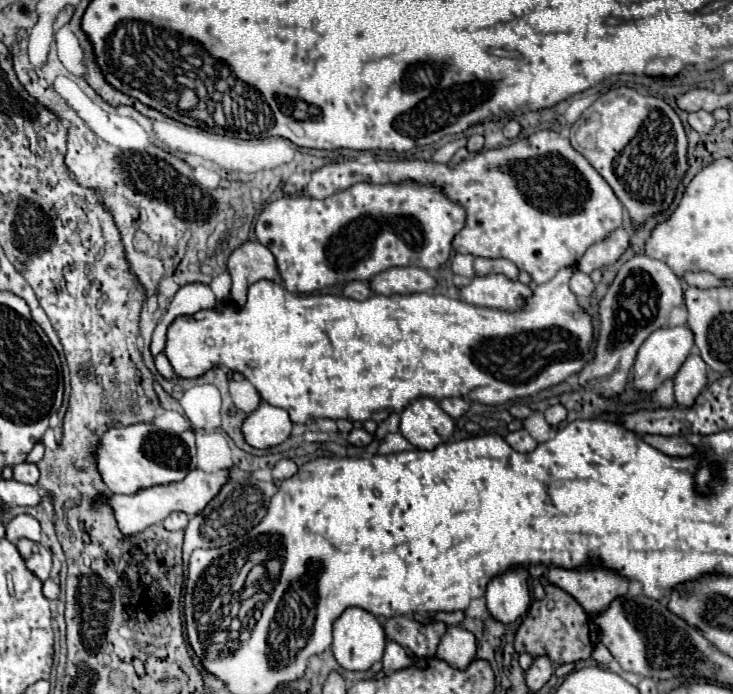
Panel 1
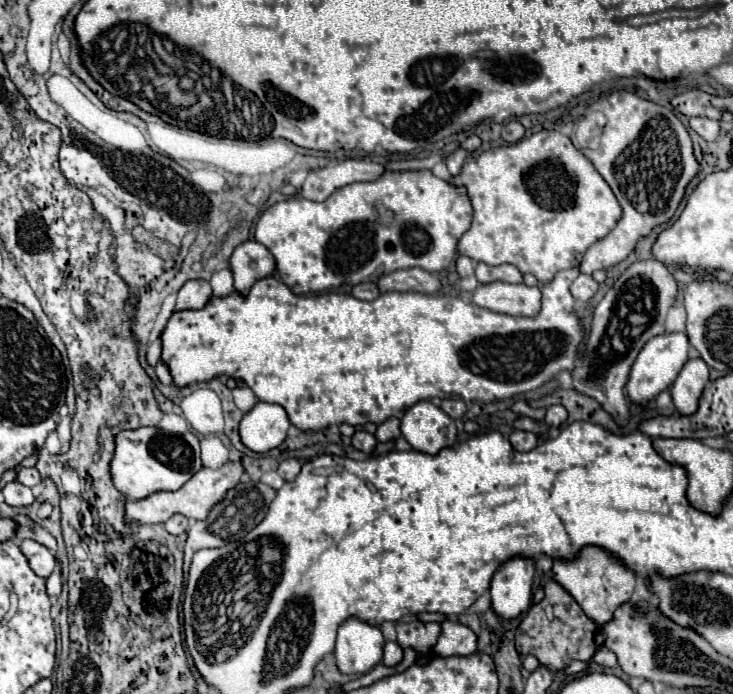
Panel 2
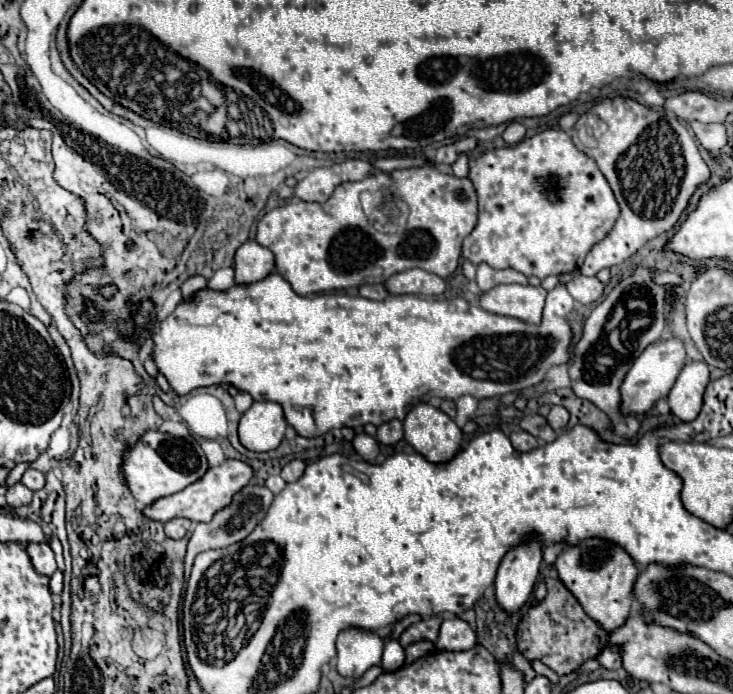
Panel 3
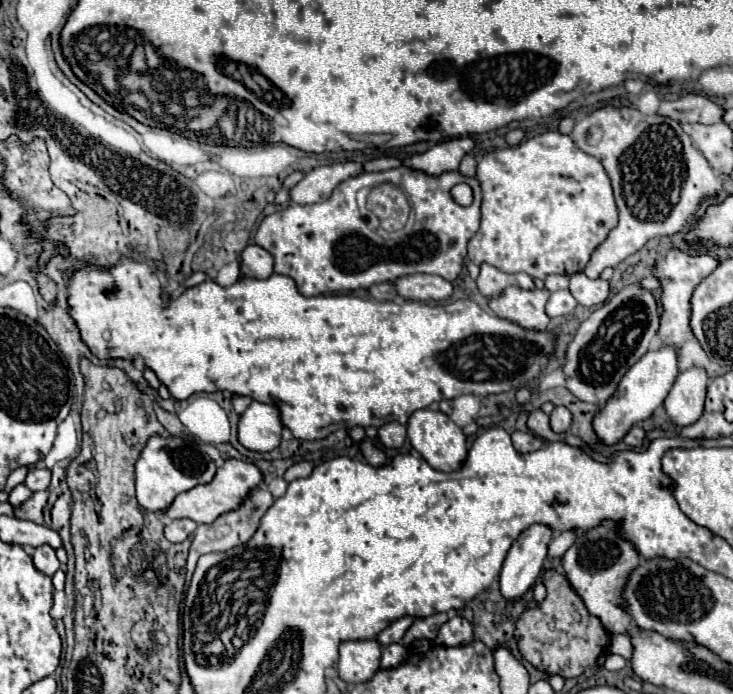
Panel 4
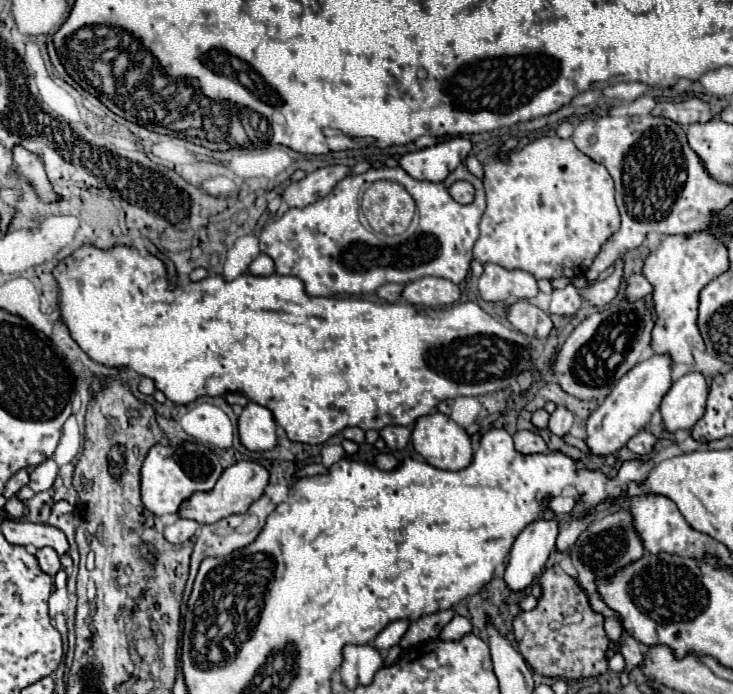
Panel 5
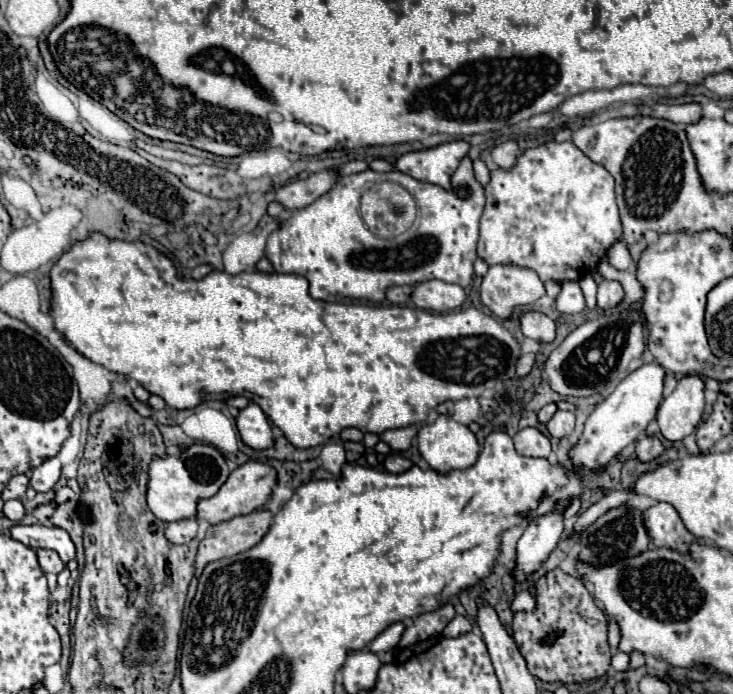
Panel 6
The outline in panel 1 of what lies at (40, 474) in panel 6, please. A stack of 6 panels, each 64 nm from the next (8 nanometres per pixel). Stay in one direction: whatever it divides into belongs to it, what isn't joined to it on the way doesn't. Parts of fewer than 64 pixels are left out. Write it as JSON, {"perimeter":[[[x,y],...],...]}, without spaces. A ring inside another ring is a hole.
{"perimeter":[[[26,462],[16,464],[14,466],[14,480],[34,486],[38,482],[38,466],[36,464],[26,464]]]}

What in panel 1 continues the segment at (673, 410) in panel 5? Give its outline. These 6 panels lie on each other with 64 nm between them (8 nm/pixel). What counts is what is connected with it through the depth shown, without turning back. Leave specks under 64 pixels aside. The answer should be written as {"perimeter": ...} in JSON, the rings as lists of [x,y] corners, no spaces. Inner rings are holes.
{"perimeter":[[[688,356],[688,360],[680,366],[678,374],[674,376],[674,396],[676,404],[682,408],[688,408],[692,400],[700,394],[700,390],[706,386],[706,364],[700,356]]]}

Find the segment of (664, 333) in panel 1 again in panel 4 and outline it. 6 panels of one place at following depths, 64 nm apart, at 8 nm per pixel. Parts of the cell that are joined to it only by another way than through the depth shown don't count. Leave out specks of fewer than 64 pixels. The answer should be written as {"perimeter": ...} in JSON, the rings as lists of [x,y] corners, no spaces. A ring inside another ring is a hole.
{"perimeter":[[[672,346],[654,350],[654,352],[646,352],[624,374],[624,378],[620,380],[620,384],[618,384],[616,392],[612,394],[612,398],[602,406],[602,410],[592,420],[592,426],[594,426],[594,432],[596,432],[600,444],[604,444],[604,446],[618,444],[630,432],[632,426],[636,426],[638,422],[652,416],[652,412],[664,402],[666,394],[670,392],[670,388],[676,380],[676,374],[678,374],[676,358],[678,358],[678,352]]]}

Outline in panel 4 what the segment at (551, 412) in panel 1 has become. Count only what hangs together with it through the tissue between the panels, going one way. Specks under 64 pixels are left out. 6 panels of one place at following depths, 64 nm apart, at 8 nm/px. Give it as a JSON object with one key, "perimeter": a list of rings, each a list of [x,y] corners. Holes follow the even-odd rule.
{"perimeter":[[[556,406],[552,410],[552,414],[550,414],[550,428],[556,434],[562,434],[562,432],[568,432],[570,430],[570,424],[572,424],[572,414],[568,412],[568,408]]]}

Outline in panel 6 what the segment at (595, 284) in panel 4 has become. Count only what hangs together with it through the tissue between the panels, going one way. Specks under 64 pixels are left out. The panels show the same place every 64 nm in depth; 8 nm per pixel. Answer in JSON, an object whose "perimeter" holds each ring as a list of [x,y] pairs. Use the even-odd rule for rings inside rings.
{"perimeter":[[[604,280],[598,286],[598,306],[602,310],[606,308],[614,308],[624,300],[624,288],[620,286],[620,282],[614,280]]]}

